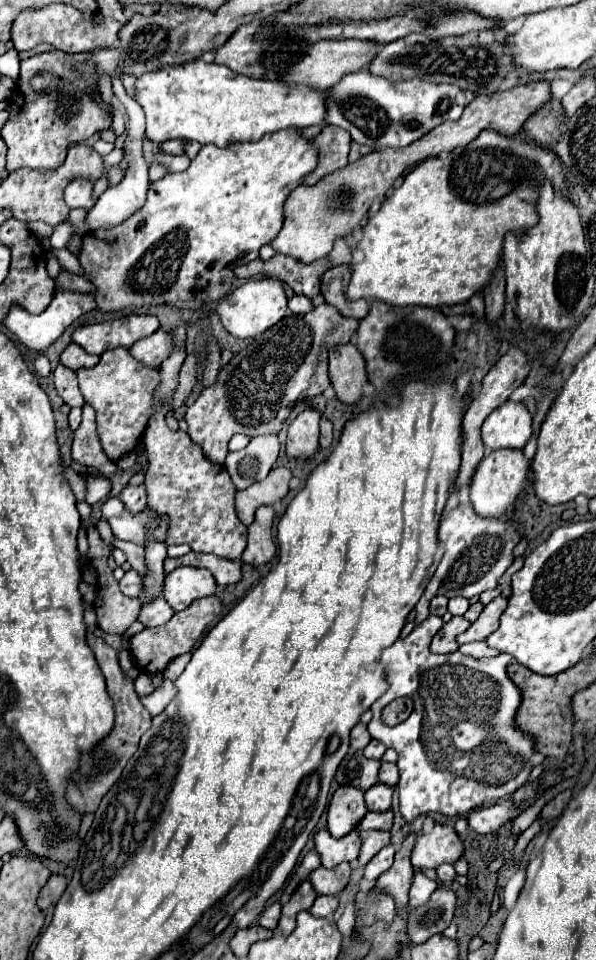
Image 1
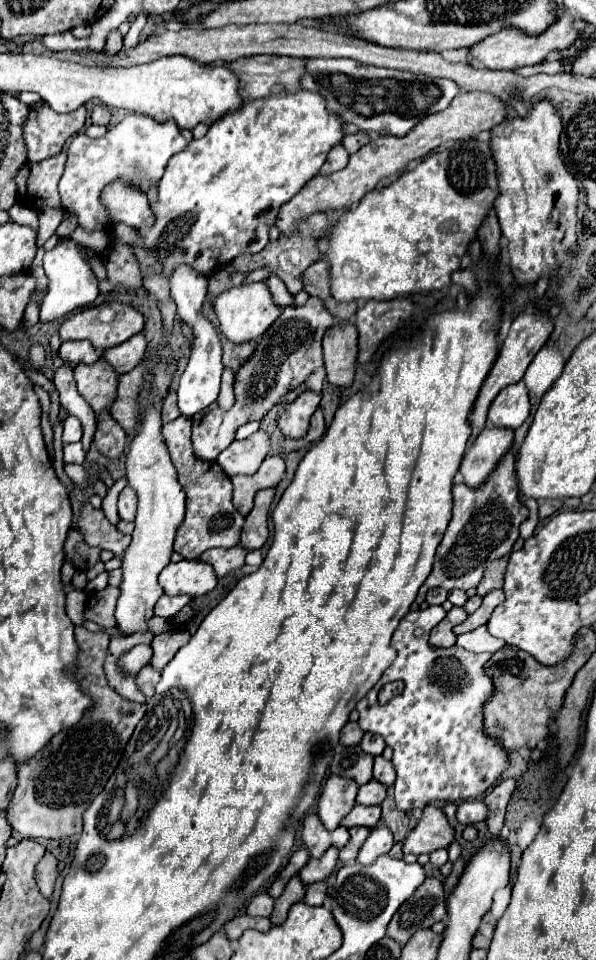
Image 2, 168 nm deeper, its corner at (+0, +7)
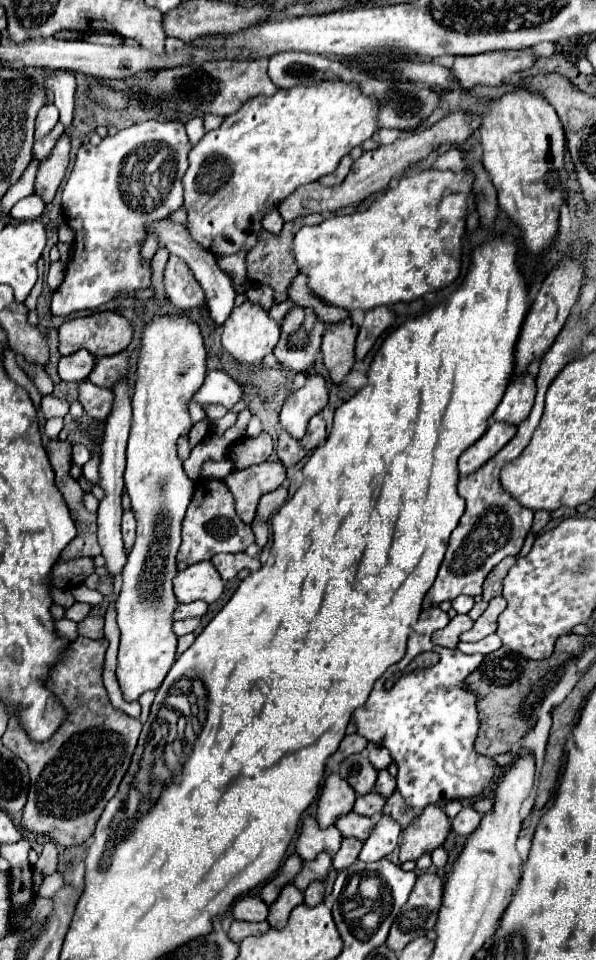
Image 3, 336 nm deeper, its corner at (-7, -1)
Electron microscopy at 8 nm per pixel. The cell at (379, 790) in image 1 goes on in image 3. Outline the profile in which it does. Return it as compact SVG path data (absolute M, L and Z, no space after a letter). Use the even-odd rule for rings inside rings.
M370 792L370 794L364 794L364 796L356 798L354 812L362 814L362 816L376 816L376 814L382 812L384 804L386 804L384 796L378 796L376 792Z

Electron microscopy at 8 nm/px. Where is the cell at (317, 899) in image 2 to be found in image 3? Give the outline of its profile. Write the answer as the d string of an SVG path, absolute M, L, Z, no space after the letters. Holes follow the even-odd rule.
M312 882L306 890L304 890L304 904L306 906L318 906L324 902L324 890L326 886L322 882Z

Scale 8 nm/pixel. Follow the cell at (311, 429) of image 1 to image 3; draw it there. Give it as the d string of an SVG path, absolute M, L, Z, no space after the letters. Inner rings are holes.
M308 376L306 386L296 390L280 412L282 428L296 440L306 434L308 422L328 404L328 388L322 376Z

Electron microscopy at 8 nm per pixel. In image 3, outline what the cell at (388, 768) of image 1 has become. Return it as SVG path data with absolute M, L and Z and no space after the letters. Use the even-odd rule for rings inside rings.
M380 770L378 772L378 782L376 782L376 788L374 788L378 794L382 794L384 798L392 796L392 792L396 790L396 778L392 778L388 774L388 770Z

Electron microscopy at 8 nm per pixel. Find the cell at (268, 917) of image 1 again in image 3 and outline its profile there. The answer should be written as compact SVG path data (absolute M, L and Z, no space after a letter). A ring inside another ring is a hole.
M244 896L232 906L232 916L246 922L264 922L268 916L268 904L254 896Z

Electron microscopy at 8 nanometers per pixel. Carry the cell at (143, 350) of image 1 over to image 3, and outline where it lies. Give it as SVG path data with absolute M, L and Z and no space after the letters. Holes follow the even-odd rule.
M120 352L114 356L98 358L88 380L102 388L114 388L114 384L120 378L128 378L128 374L130 374L130 354Z

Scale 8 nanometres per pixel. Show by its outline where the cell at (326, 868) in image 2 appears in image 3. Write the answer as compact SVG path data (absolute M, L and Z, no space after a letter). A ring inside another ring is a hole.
M322 852L322 854L318 854L316 860L304 862L302 872L294 880L294 886L300 888L300 890L306 890L310 882L314 882L314 880L326 880L330 868L332 868L332 856L328 852Z

